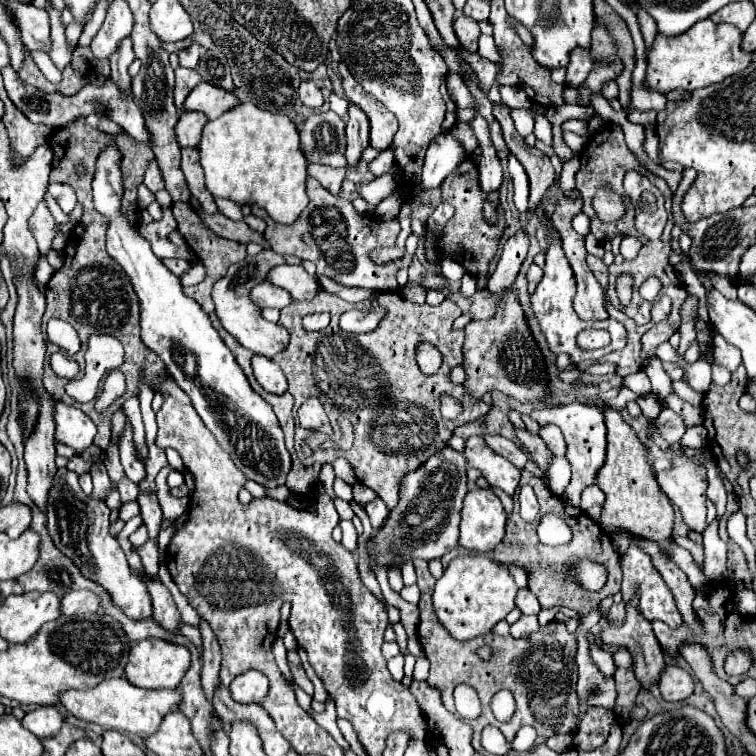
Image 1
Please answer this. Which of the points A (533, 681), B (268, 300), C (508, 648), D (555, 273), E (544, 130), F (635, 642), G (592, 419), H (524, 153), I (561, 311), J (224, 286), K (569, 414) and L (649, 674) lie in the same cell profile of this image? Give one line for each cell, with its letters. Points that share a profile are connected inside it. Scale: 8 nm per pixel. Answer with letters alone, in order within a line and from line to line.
A C
B
D I
E
F L
G K
H
J

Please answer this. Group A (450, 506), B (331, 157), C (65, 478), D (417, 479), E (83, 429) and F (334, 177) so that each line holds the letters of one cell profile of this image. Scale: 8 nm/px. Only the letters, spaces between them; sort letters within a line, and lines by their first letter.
A D
B
C
E
F

